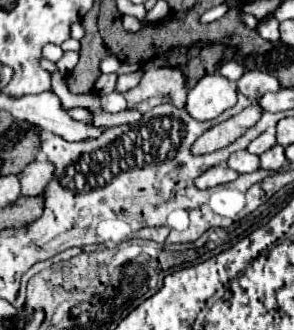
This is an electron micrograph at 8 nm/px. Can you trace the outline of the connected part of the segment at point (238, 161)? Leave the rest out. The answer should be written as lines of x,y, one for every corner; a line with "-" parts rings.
235,151
227,163
237,173
253,173
259,169
259,157
251,155
249,151

